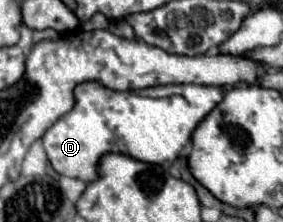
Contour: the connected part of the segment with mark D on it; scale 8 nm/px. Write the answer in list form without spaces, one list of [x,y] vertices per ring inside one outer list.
[[[97,81],[79,83],[73,91],[75,105],[41,137],[43,149],[59,175],[81,181],[97,179],[99,157],[105,153],[123,153],[133,159],[169,169],[195,127],[223,99],[221,87],[207,85],[171,85],[169,97],[143,97],[135,91],[113,91]]]

